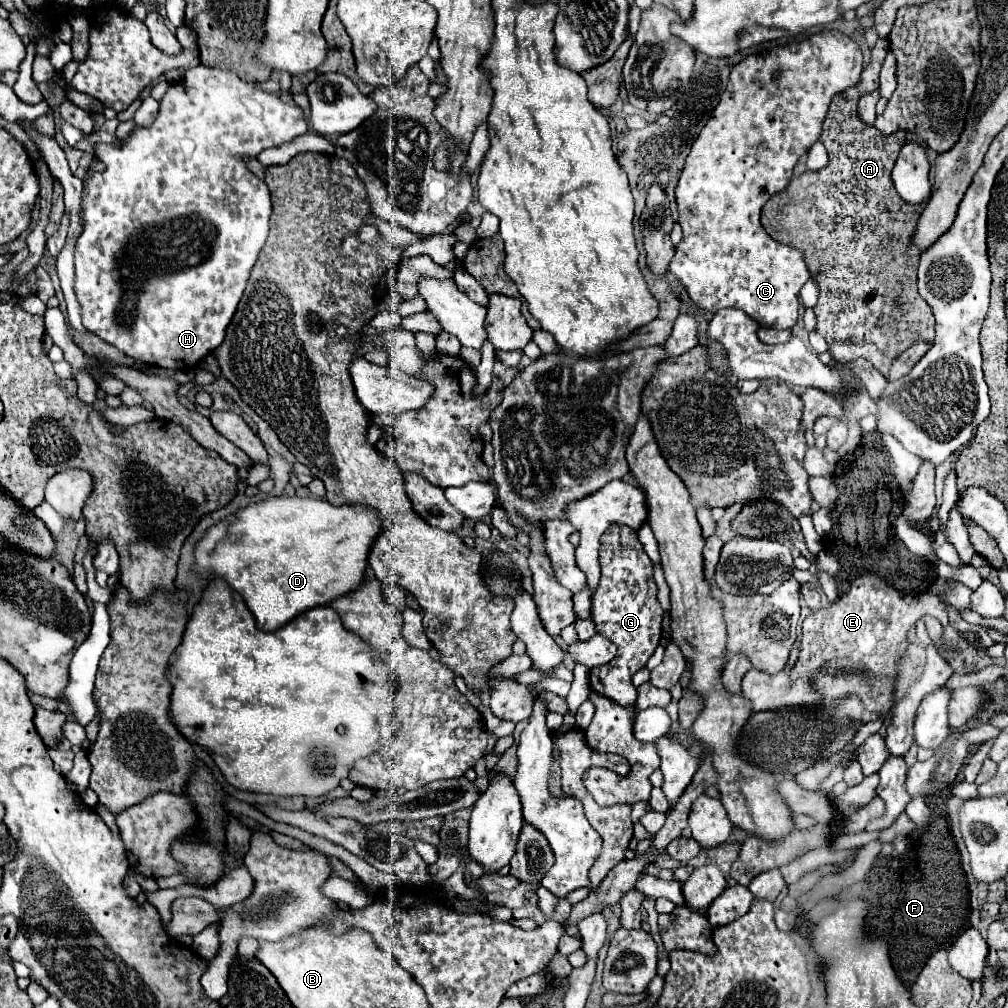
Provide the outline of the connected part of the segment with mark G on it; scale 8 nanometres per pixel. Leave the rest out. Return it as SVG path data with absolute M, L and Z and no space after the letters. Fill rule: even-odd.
M612 524L612 528L608 528L600 538L600 568L600 584L592 598L592 620L602 636L616 642L618 654L612 662L590 670L590 688L618 706L632 708L636 702L632 674L646 666L662 638L664 612L656 598L654 568L638 540L638 534L620 524Z

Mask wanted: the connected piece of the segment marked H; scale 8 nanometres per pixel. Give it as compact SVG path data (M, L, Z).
M190 68L186 70L184 78L178 84L170 84L166 94L160 100L158 116L150 128L138 128L132 138L116 148L116 146L106 146L98 144L96 146L96 156L106 164L104 172L98 172L90 178L88 182L88 194L84 200L84 216L86 216L86 230L76 242L74 250L74 268L76 268L76 282L74 290L80 302L80 312L82 312L82 324L88 328L88 332L96 334L104 342L116 346L120 352L144 362L148 366L184 366L184 368L194 368L198 362L208 356L212 350L216 350L222 340L226 326L230 324L236 306L242 298L242 292L246 288L250 270L258 258L258 252L262 250L266 238L268 238L268 218L272 212L270 204L270 192L264 180L258 180L250 168L248 160L256 158L262 150L266 148L276 148L286 142L292 142L296 136L308 132L308 122L296 104L282 102L278 94L268 94L258 88L258 84L244 82L238 74L230 70L220 70L220 68Z

